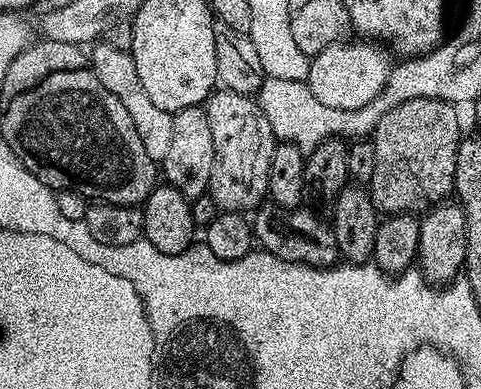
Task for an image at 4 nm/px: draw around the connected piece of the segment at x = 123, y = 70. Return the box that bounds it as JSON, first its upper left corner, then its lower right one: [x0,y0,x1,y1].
[89,40,173,164]

